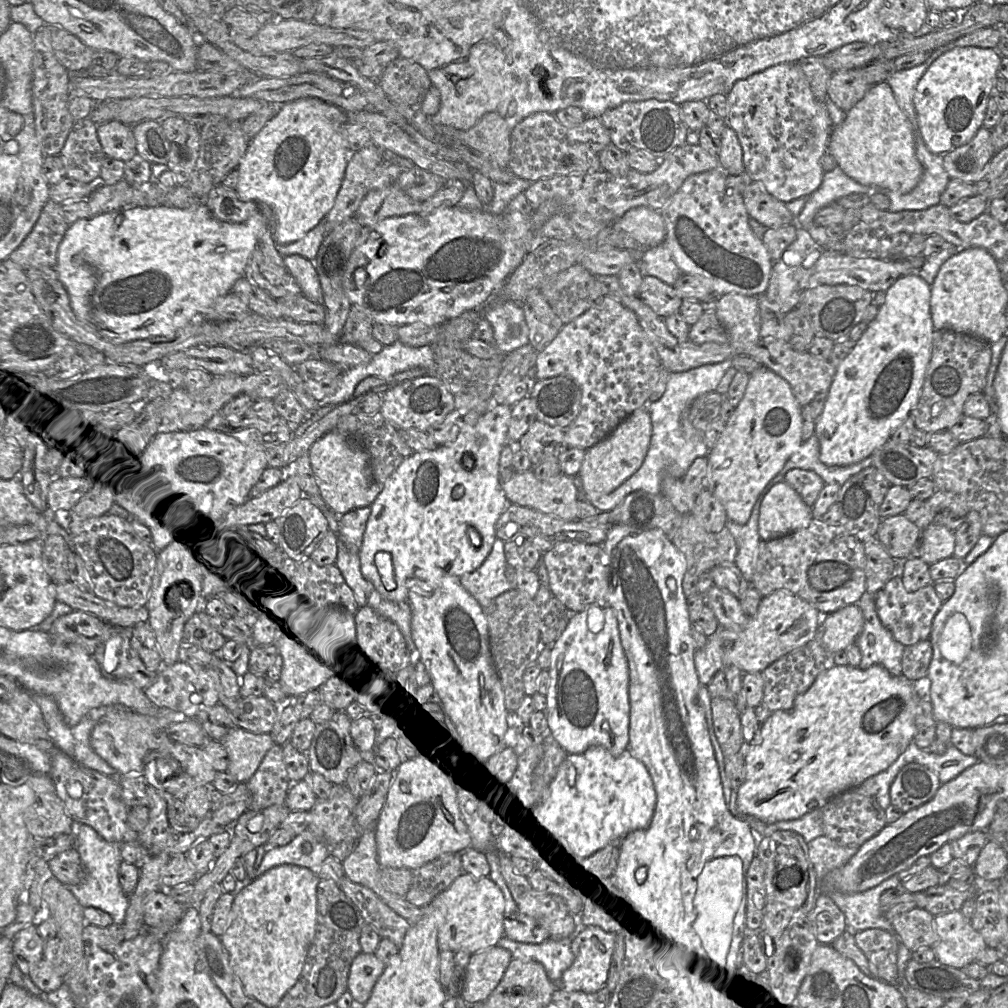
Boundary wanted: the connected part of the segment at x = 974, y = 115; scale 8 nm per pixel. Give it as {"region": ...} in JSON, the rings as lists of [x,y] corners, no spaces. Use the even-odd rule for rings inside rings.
{"region":[[[956,47],[940,55],[922,75],[914,91],[914,107],[920,134],[932,153],[944,155],[963,146],[982,127],[1001,58],[997,49]]]}

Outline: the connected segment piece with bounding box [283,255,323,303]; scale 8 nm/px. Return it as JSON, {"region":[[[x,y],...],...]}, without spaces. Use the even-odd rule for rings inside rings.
{"region":[[[290,255],[283,257],[283,262],[302,294],[314,302],[322,303],[323,292],[313,261],[298,255]]]}

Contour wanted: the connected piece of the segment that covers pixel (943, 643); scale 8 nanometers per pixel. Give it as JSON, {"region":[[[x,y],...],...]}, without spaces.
{"region":[[[963,614],[951,616],[945,623],[938,641],[941,655],[948,661],[960,663],[971,648],[971,628]]]}

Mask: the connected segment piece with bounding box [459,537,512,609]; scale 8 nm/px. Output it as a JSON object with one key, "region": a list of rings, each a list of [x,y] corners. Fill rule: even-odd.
{"region":[[[496,537],[490,554],[481,566],[459,577],[462,586],[483,609],[488,608],[496,597],[512,589],[505,575],[508,564],[504,545],[505,542]]]}

